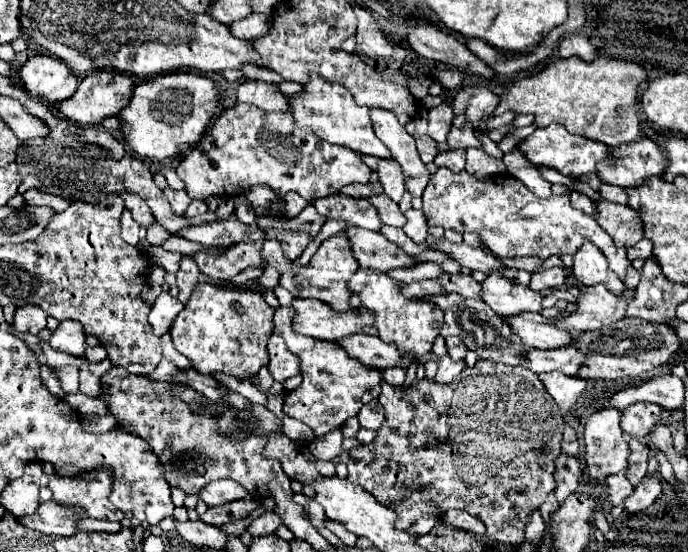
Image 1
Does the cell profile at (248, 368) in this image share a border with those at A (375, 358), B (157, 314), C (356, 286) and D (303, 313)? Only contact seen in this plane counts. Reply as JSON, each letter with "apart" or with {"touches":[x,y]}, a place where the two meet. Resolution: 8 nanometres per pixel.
{"A":"apart","B":{"touches":[175,318]},"C":"apart","D":"apart"}

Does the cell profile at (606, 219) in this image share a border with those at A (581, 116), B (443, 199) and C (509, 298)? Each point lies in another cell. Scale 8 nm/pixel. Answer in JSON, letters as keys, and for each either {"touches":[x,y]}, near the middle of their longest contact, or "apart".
{"A":"apart","B":{"touches":[608,234]},"C":"apart"}

